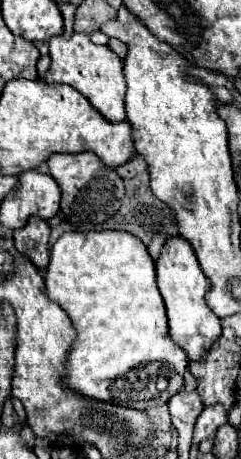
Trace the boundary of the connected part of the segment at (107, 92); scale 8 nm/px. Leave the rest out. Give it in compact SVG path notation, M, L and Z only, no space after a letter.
M73 33L69 39L77 39L77 71L75 71L75 61L73 61L75 47L69 49L67 43L61 43L61 51L49 51L53 65L47 71L47 83L71 85L79 93L83 93L91 101L91 105L109 121L123 121L125 119L125 107L123 107L125 79L123 79L121 59L109 47L95 45L85 33Z

